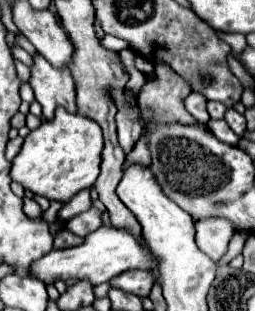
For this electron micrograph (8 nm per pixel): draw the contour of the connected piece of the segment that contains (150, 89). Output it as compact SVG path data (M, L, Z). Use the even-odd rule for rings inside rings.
M166 62L156 64L156 80L150 80L142 86L138 94L138 102L156 122L180 122L180 124L194 124L196 120L190 118L182 100L190 94L190 84L184 78L178 78Z

